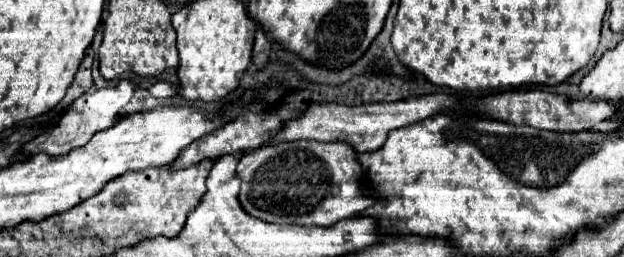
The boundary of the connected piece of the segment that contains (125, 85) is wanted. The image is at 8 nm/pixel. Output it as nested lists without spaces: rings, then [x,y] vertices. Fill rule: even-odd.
[[[120,80],[118,86],[114,88],[100,88],[100,90],[90,90],[90,92],[84,92],[80,98],[76,98],[70,108],[66,110],[66,114],[60,118],[58,126],[48,132],[48,134],[42,134],[38,138],[34,138],[32,142],[24,144],[22,150],[28,154],[28,156],[34,156],[34,154],[48,154],[48,156],[64,156],[68,154],[70,150],[78,148],[78,146],[84,146],[96,132],[100,130],[106,130],[110,126],[116,124],[122,108],[134,98],[134,82],[130,80]]]

